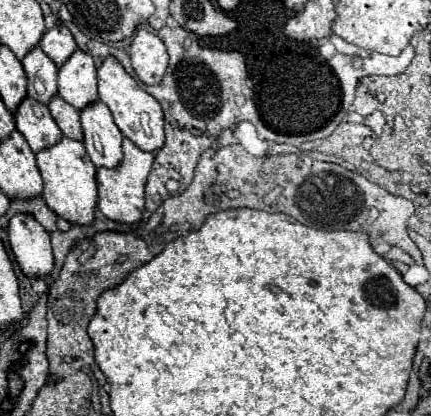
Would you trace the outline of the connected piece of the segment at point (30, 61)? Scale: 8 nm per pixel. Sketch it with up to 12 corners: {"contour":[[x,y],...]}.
{"contour":[[37,46],[23,58],[27,96],[41,104],[57,94],[57,66]]}

